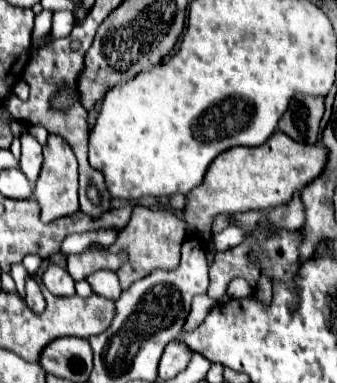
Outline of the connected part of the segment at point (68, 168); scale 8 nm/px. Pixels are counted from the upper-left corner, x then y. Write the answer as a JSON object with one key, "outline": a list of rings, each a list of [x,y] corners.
{"outline":[[[49,134],[47,144],[43,148],[43,168],[35,184],[35,200],[41,206],[41,220],[53,222],[63,216],[71,216],[79,212],[79,196],[77,196],[77,158],[71,146],[63,136]]]}

